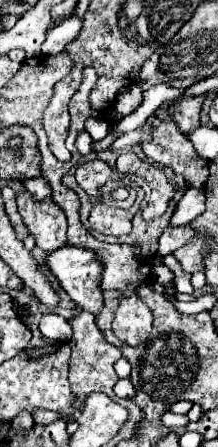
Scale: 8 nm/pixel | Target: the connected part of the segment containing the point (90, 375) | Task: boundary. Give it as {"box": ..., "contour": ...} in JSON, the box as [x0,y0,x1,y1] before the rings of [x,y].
{"box":[69,311,121,404],"contour":[[[81,311],[73,319],[69,319],[69,325],[73,331],[73,337],[69,339],[69,345],[73,349],[71,357],[69,357],[69,381],[78,401],[82,404],[91,393],[105,393],[115,401],[117,395],[113,393],[113,385],[117,383],[119,377],[117,377],[113,365],[121,359],[121,351],[103,339],[101,331],[95,325],[95,317],[91,313]]]}

